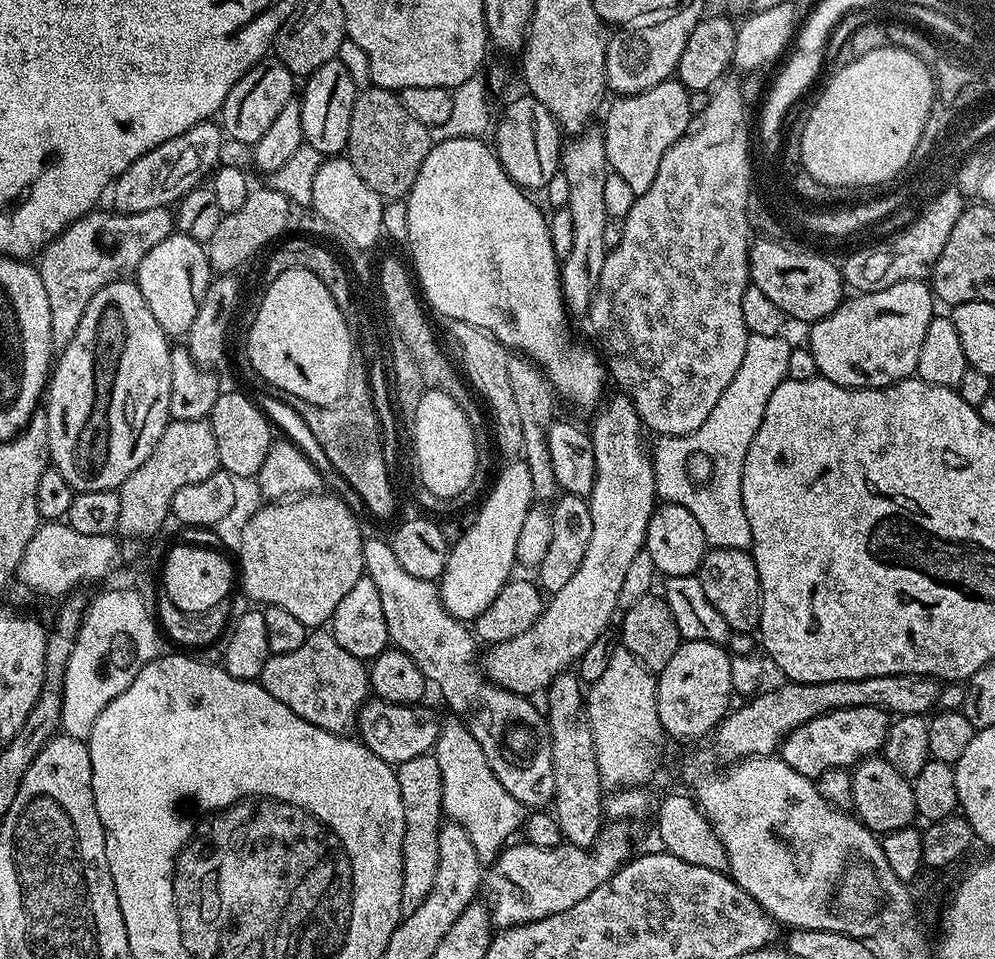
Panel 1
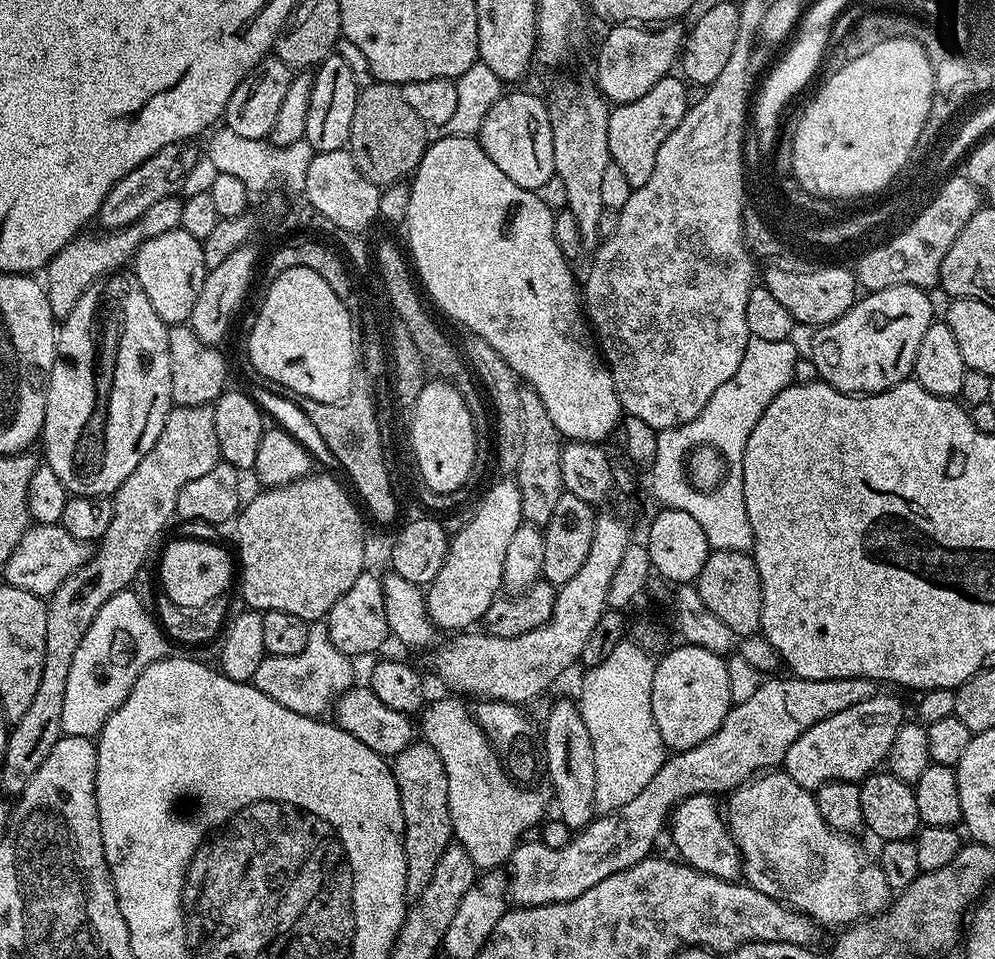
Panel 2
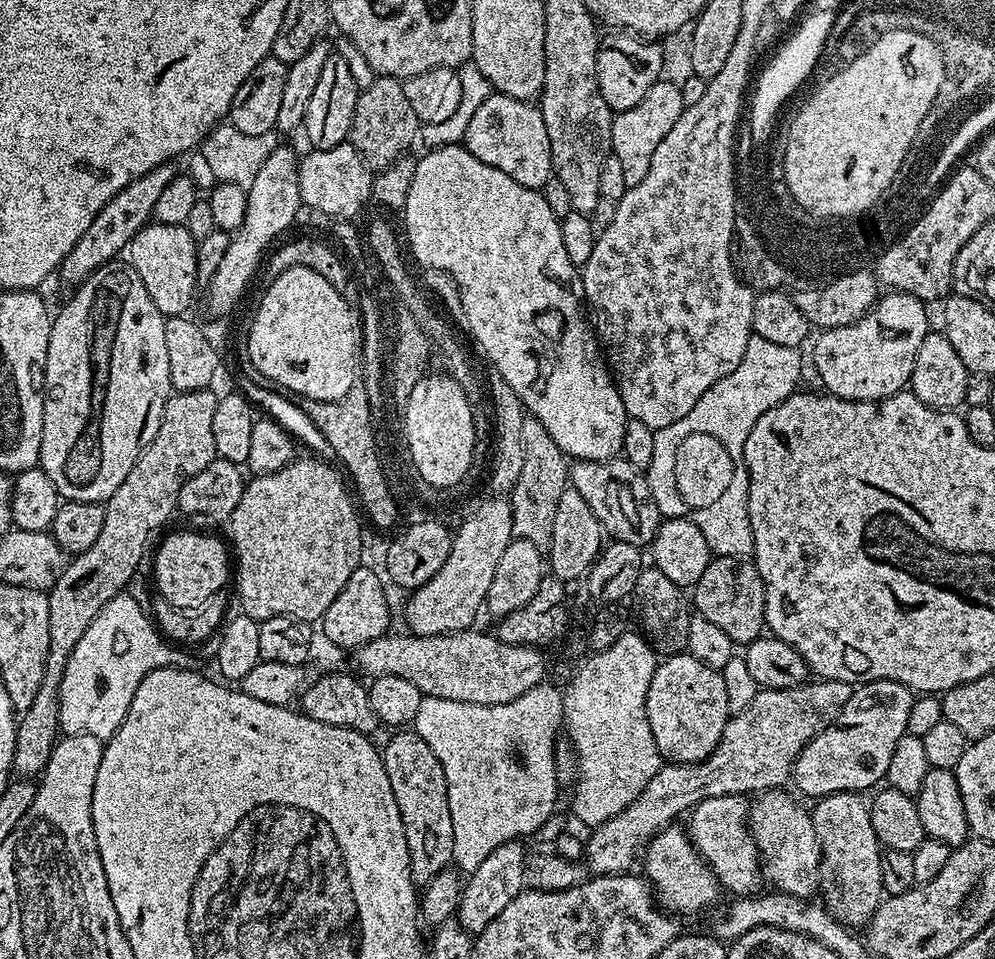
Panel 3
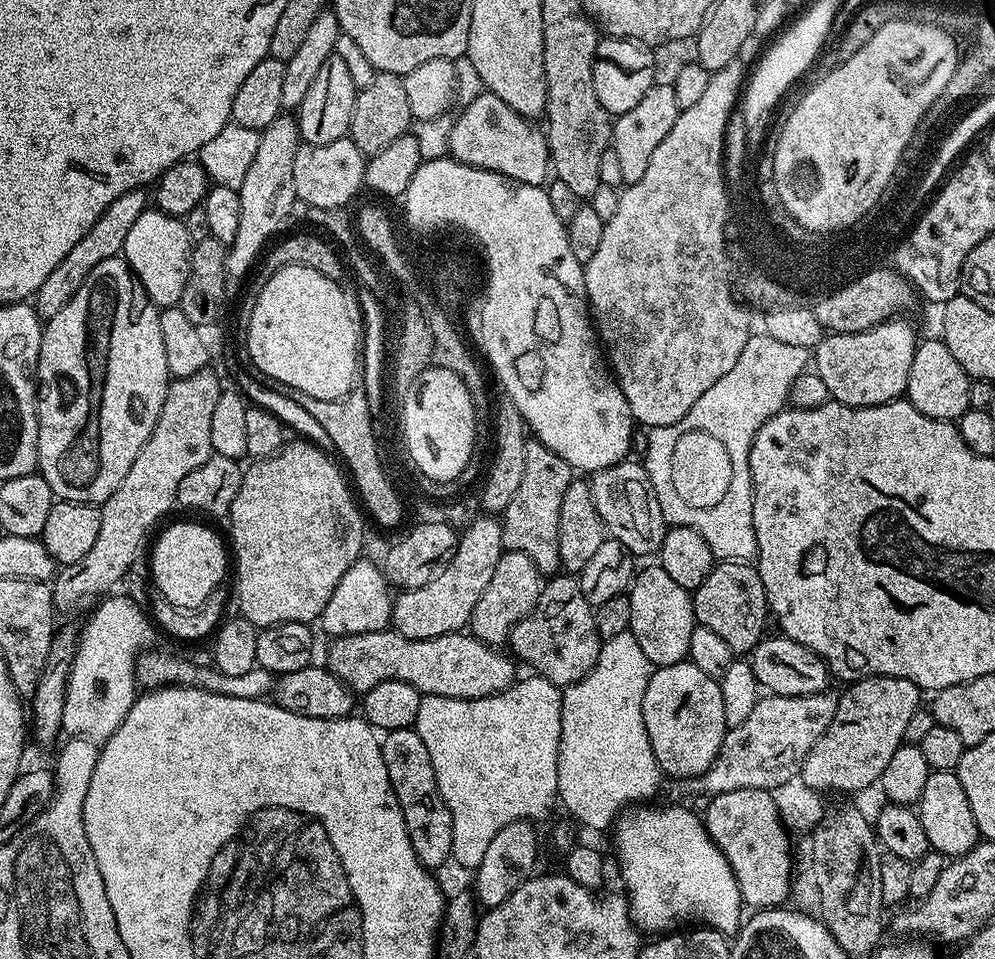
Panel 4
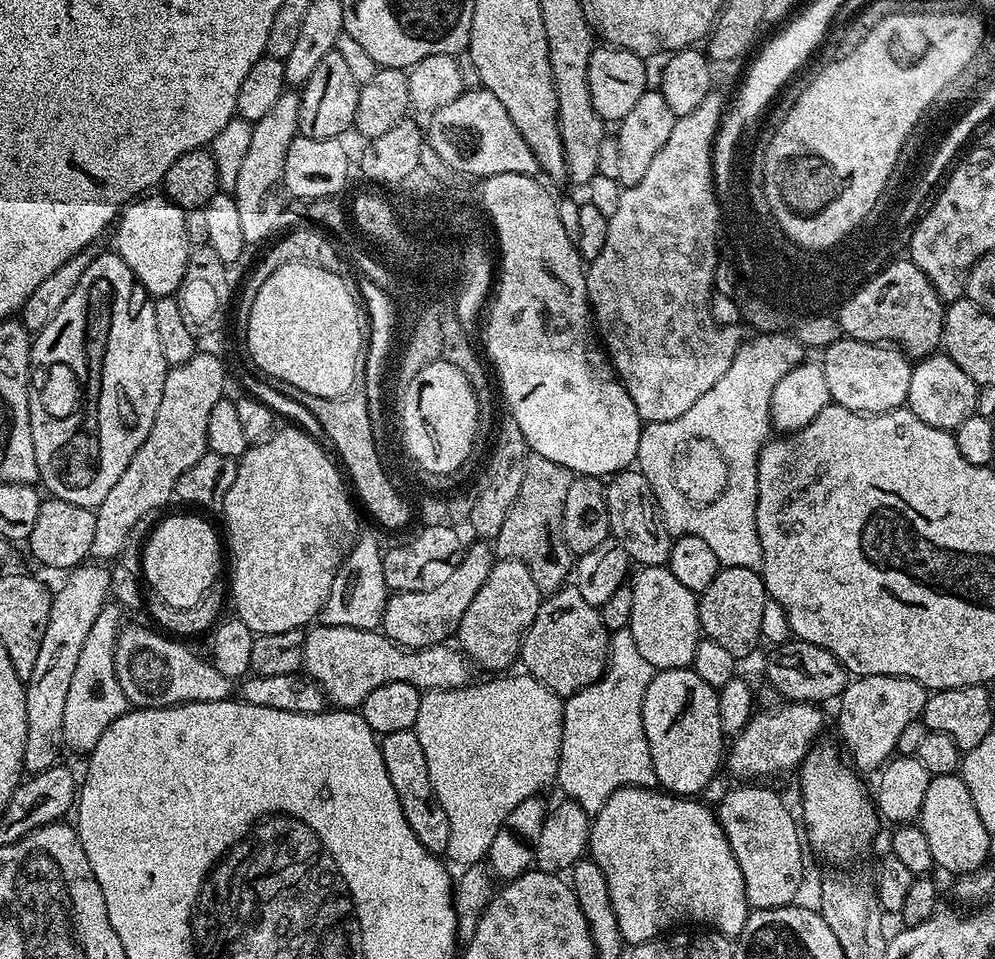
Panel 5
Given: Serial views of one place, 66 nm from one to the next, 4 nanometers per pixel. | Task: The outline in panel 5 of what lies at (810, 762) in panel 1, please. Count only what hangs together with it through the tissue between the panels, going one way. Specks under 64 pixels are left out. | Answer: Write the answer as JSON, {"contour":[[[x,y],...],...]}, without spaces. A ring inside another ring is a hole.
{"contour":[[[908,676],[855,677],[845,686],[838,699],[840,713],[836,716],[836,728],[840,731],[839,743],[847,759],[861,773],[875,773],[896,752],[902,729],[923,717],[929,695],[929,689]]]}

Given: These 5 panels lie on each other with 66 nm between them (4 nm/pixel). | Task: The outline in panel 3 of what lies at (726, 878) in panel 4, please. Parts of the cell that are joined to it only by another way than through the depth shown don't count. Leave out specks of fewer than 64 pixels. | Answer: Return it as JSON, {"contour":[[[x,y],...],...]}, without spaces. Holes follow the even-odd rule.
{"contour":[[[676,826],[663,828],[649,841],[646,847],[648,854],[647,883],[654,893],[655,899],[664,908],[672,912],[696,912],[716,900],[718,881],[712,869],[704,863],[697,852],[687,831],[676,829]],[[660,899],[660,900],[659,900]]]}

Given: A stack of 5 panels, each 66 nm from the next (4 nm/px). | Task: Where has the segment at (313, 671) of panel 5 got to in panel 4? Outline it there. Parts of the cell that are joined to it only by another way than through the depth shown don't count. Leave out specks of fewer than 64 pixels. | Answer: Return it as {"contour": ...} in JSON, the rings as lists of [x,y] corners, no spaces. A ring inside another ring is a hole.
{"contour":[[[395,630],[338,636],[328,648],[328,671],[352,689],[363,694],[374,690],[378,682],[406,682],[424,696],[446,698],[486,698],[498,696],[518,679],[517,661],[507,651],[483,644],[477,636],[463,631],[442,634],[438,638],[406,638]]]}

